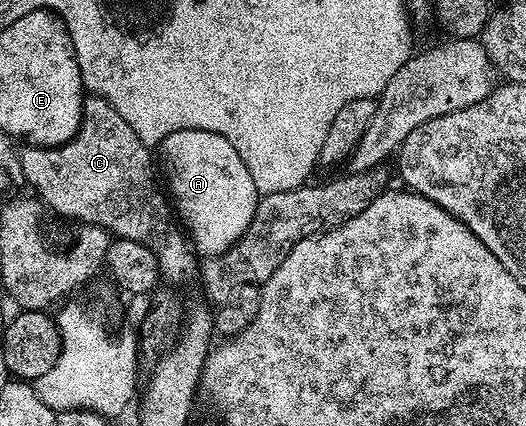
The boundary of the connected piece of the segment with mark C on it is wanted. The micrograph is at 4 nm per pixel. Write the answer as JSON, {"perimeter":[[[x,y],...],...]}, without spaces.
{"perimeter":[[[98,96],[84,97],[79,131],[65,144],[27,146],[24,151],[19,154],[21,178],[36,190],[32,191],[44,207],[52,206],[61,217],[76,218],[76,223],[100,226],[115,238],[137,240],[137,244],[145,244],[145,248],[157,256],[160,275],[166,281],[168,278],[171,282],[183,282],[190,274],[192,277],[196,273],[197,255],[173,217],[168,195],[161,186],[159,191],[155,183],[152,151],[139,139],[137,132],[133,132],[133,128],[129,128],[129,124],[117,116],[117,112],[105,99]]]}

